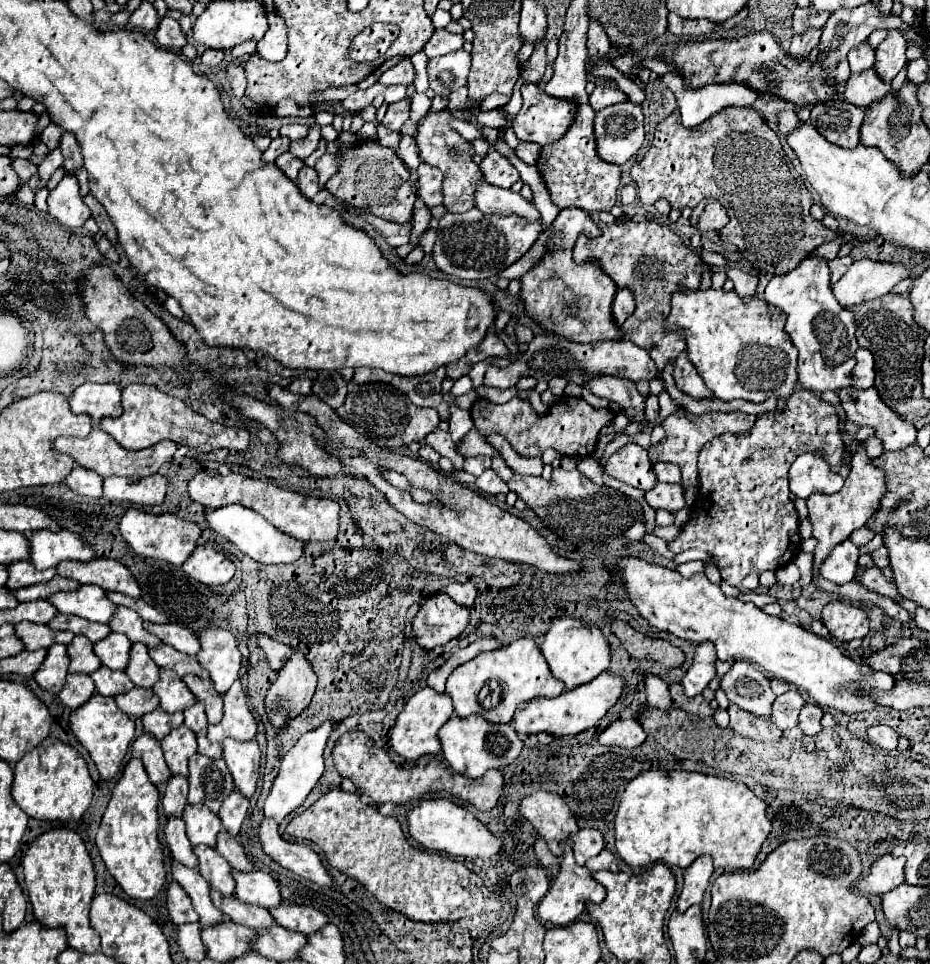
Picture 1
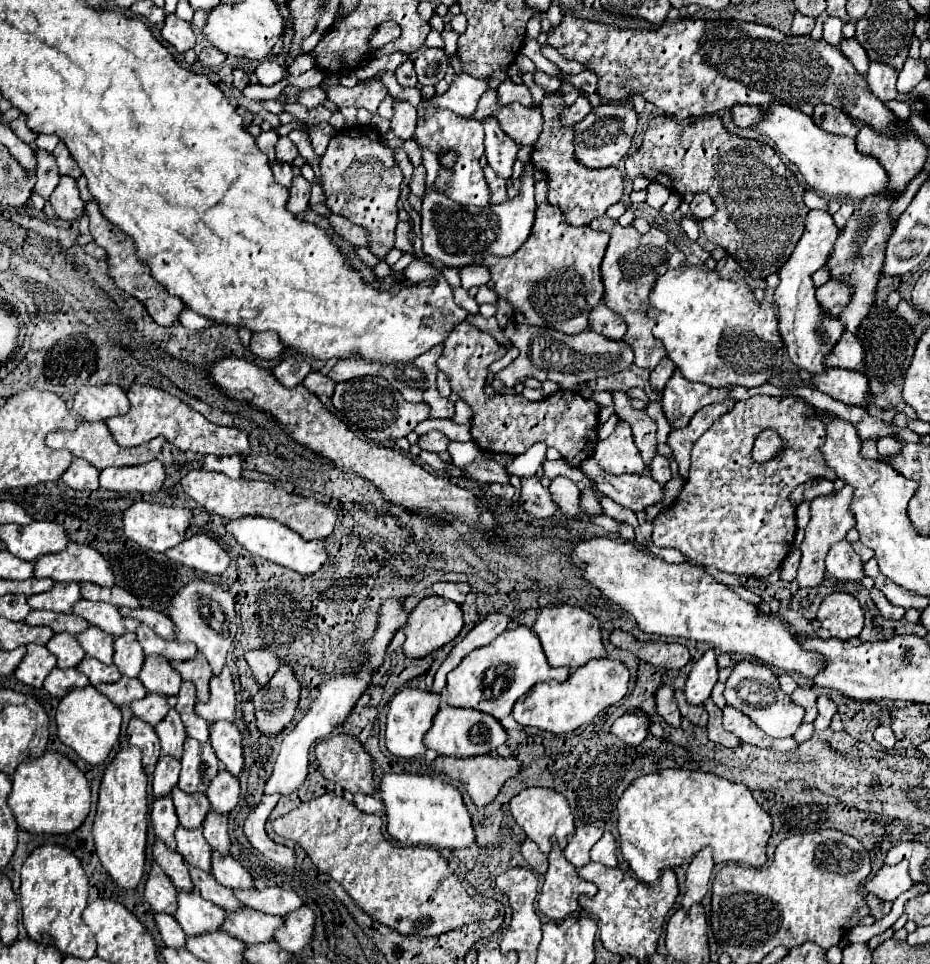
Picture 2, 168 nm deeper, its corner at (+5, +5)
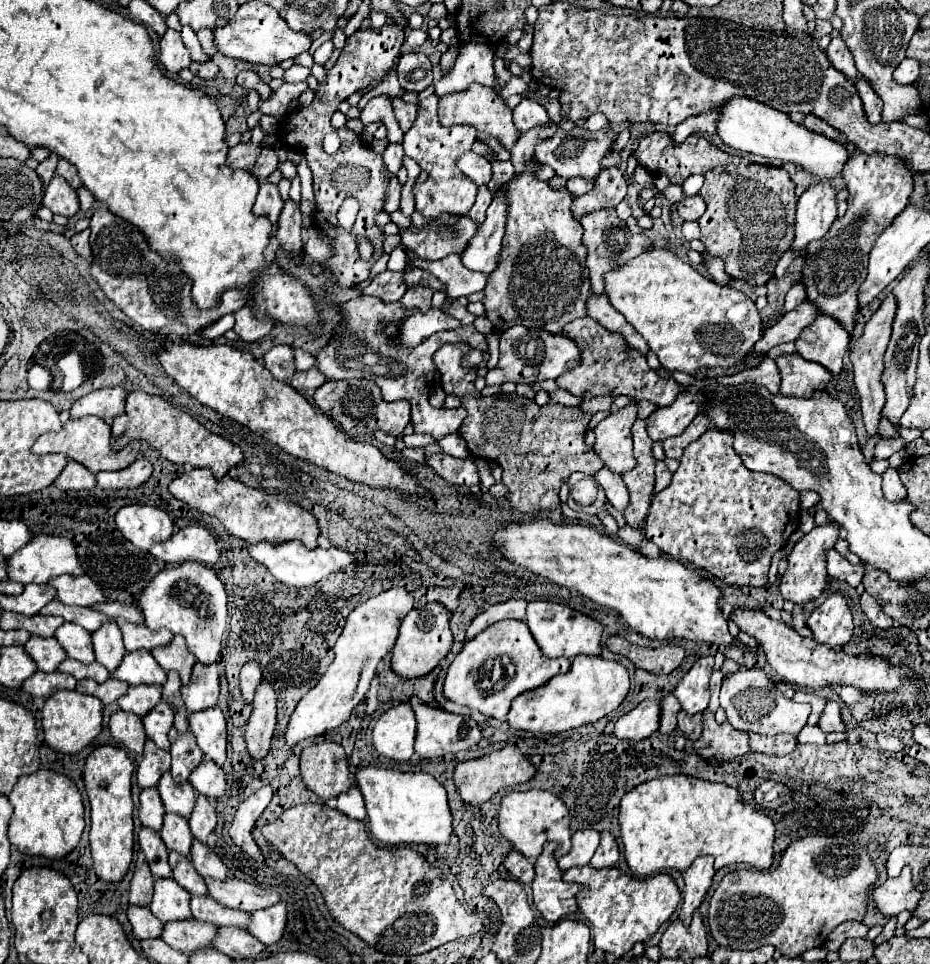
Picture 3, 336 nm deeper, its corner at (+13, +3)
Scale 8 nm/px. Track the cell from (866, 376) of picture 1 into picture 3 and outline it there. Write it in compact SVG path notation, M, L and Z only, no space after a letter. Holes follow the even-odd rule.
M818 314L812 324L808 324L796 344L796 352L816 364L822 364L830 374L838 374L842 370L842 360L848 350L850 334L844 330L838 320ZM806 336L816 336L812 342L806 342Z

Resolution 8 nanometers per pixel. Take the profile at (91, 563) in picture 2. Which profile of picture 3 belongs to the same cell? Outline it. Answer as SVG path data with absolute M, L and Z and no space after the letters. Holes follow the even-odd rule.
M38 534L38 536L34 536L34 540L30 540L30 544L20 548L18 552L14 552L14 556L8 556L6 562L8 562L8 578L14 582L20 582L20 584L30 584L30 582L42 584L60 574L72 574L72 576L84 574L84 568L76 556L76 544L62 536Z

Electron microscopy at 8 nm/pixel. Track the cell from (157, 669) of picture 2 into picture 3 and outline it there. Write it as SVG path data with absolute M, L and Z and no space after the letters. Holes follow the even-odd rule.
M142 648L138 652L128 652L122 664L118 666L118 670L110 674L110 678L124 680L130 686L136 686L136 684L160 684L162 686L166 682L166 672L158 666L154 656L150 656L150 652Z

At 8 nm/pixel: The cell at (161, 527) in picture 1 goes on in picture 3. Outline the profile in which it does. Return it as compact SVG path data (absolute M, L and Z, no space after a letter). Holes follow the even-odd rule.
M148 504L122 506L116 512L116 526L126 540L140 550L148 550L150 546L168 540L174 530L174 524L164 510Z

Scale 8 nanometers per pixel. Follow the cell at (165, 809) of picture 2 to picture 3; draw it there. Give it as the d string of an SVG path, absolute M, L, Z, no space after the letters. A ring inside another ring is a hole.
M146 788L140 794L140 810L138 810L138 818L144 826L154 828L156 832L160 832L162 828L162 818L164 818L164 804L160 800L160 794L156 788Z

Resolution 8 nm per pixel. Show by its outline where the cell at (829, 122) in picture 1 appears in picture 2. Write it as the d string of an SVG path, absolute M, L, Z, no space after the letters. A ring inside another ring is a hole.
M818 104L814 108L812 120L818 128L830 132L830 134L840 134L840 136L852 136L856 138L858 134L858 122L854 122L852 118L846 118L846 114L842 110L838 110L836 106L826 106L826 104Z

